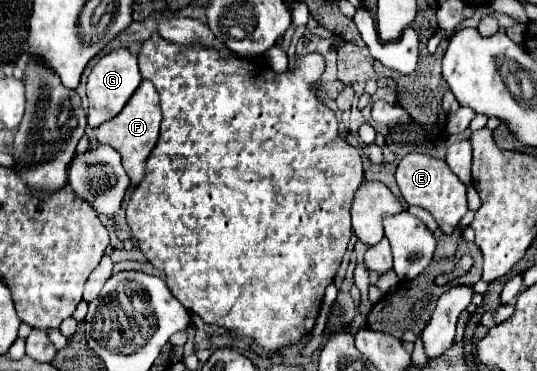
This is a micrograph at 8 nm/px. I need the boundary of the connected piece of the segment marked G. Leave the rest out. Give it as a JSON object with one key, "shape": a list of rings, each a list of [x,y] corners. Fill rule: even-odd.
{"shape":[[[118,49],[118,51],[112,51],[112,53],[100,57],[100,61],[94,65],[94,69],[88,75],[88,91],[86,91],[86,95],[88,95],[88,125],[92,129],[96,129],[102,123],[116,117],[122,111],[122,107],[128,103],[128,99],[132,97],[136,87],[140,85],[140,81],[142,81],[142,75],[138,71],[136,57],[128,49]]]}

